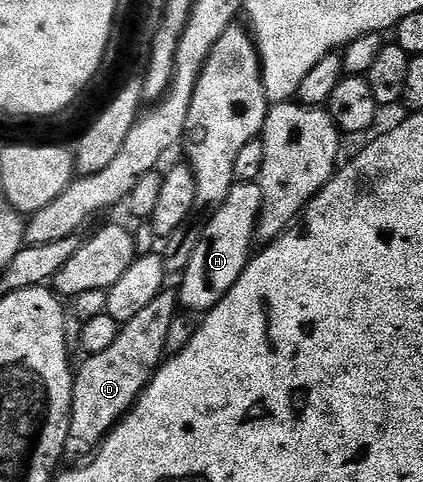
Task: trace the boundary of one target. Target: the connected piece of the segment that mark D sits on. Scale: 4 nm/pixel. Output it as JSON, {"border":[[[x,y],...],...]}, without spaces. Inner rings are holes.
{"border":[[[164,289],[160,294],[157,295],[156,301],[152,301],[147,308],[143,308],[142,312],[136,313],[135,317],[131,321],[123,324],[119,328],[116,341],[112,343],[111,348],[104,350],[102,353],[94,354],[87,356],[82,362],[84,362],[80,369],[75,370],[75,379],[73,387],[73,409],[70,411],[70,421],[69,421],[69,431],[68,431],[68,441],[65,442],[65,453],[64,457],[69,459],[78,459],[74,461],[80,461],[82,457],[87,458],[90,454],[93,454],[97,450],[98,444],[105,439],[106,435],[112,430],[112,428],[126,415],[126,412],[129,411],[133,406],[135,401],[138,399],[139,394],[143,389],[150,383],[151,377],[154,375],[155,371],[161,366],[163,357],[165,356],[167,337],[168,337],[168,328],[174,320],[175,316],[178,314],[180,304],[178,301],[178,294],[175,290]]]}

